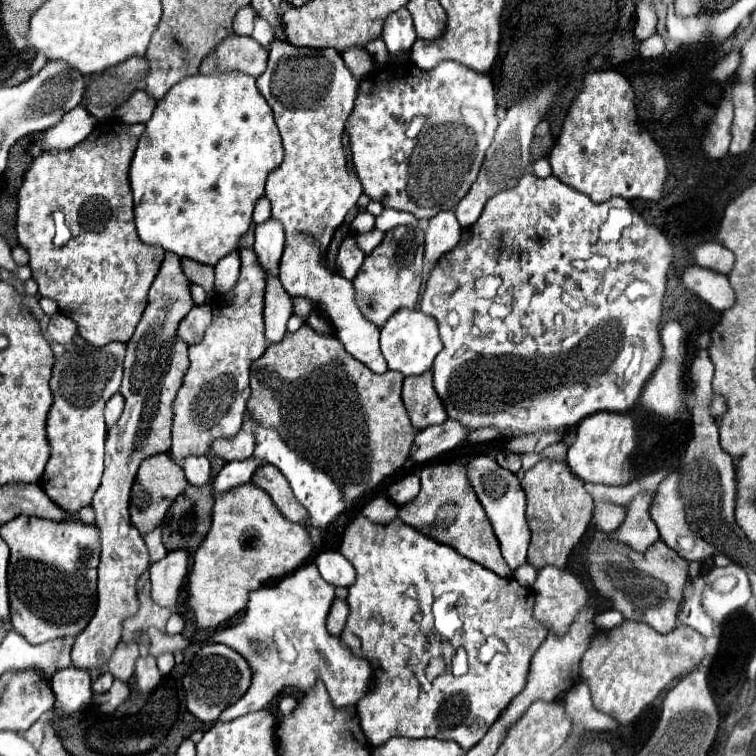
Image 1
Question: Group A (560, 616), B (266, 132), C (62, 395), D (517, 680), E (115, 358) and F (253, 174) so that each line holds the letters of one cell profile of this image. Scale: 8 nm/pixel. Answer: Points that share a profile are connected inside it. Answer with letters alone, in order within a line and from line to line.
A
B F
C E
D

